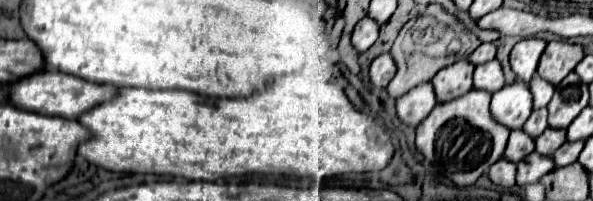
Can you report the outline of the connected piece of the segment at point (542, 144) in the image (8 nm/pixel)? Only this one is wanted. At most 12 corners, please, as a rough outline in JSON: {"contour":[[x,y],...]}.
{"contour":[[546,128],[536,138],[536,152],[552,156],[566,130]]}

